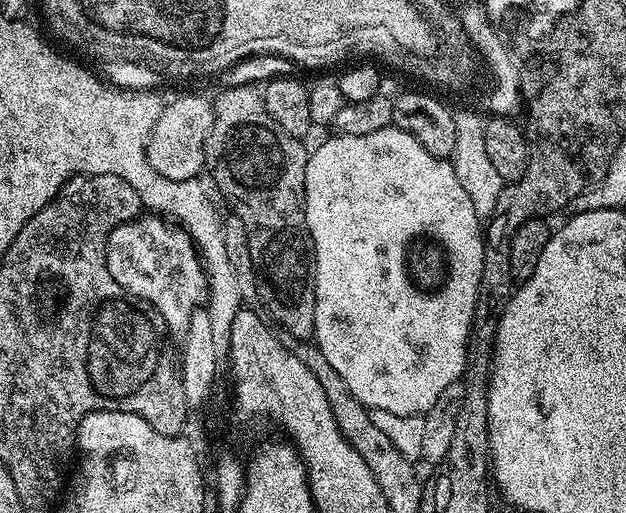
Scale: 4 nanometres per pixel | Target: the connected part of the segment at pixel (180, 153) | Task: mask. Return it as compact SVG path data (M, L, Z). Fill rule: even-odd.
M177 94L173 102L166 105L162 117L158 117L158 121L150 133L150 141L148 142L150 165L154 165L154 169L158 169L158 173L162 173L162 177L170 177L170 181L186 181L197 178L201 174L199 171L205 170L204 146L206 145L206 137L212 132L215 125L216 112L211 98L207 99L204 95Z

